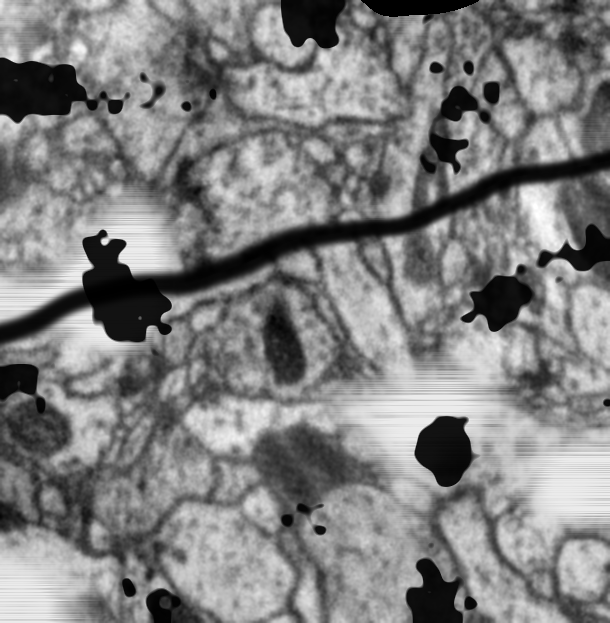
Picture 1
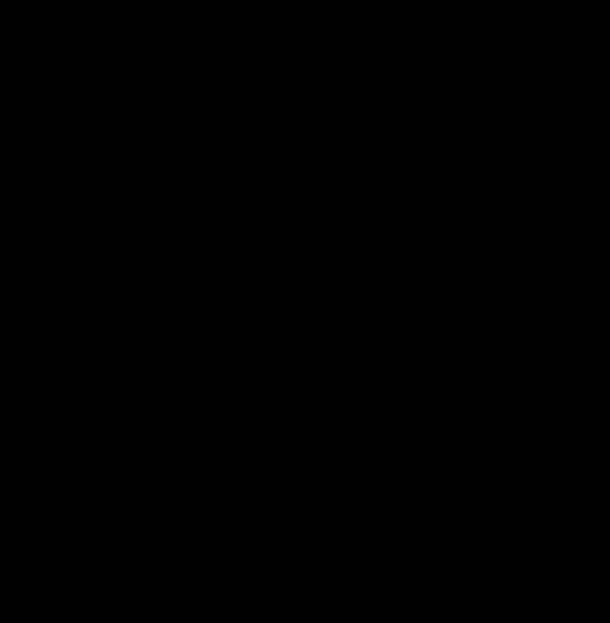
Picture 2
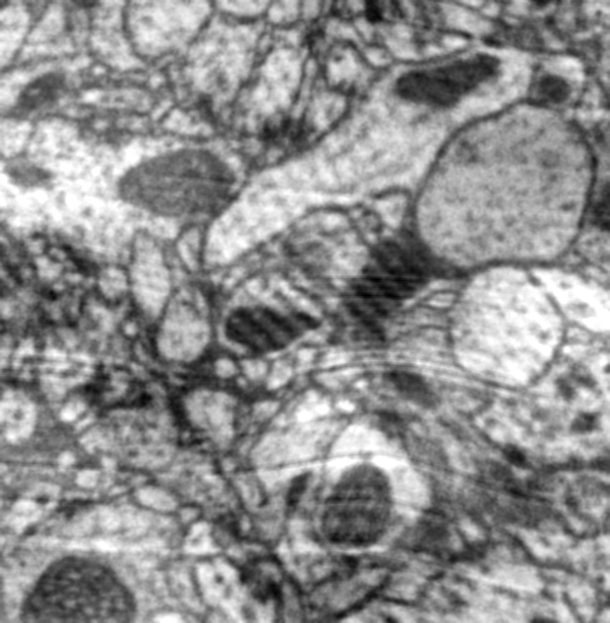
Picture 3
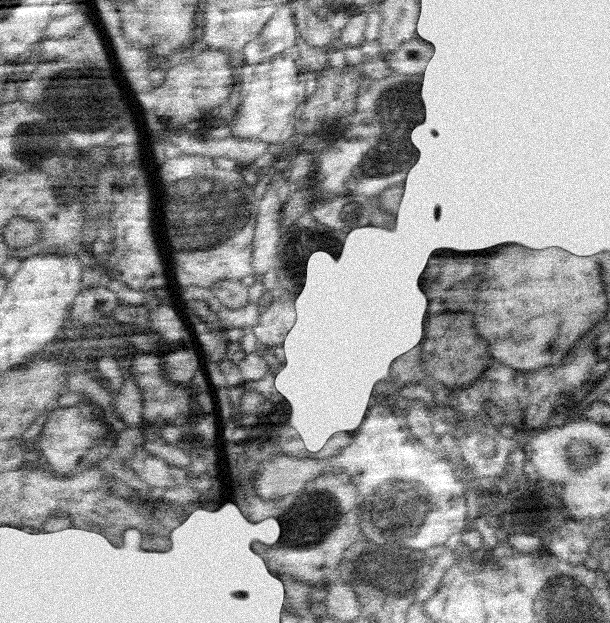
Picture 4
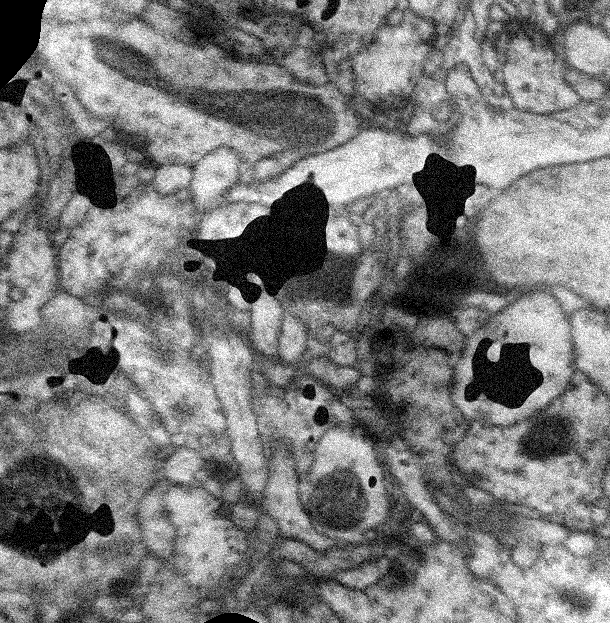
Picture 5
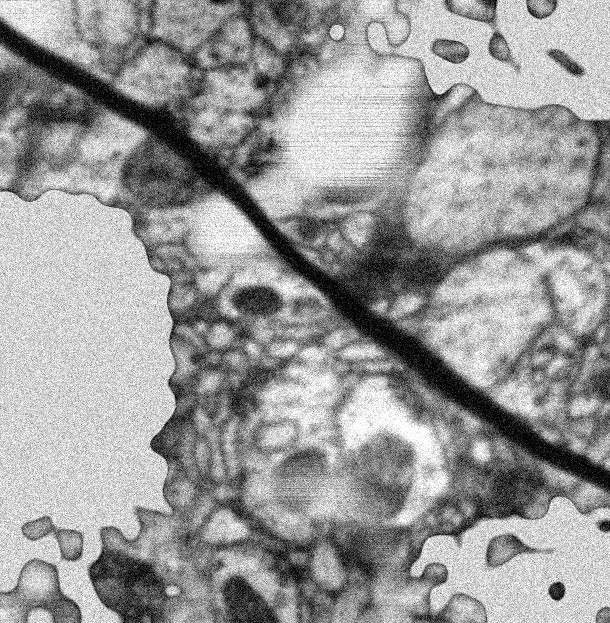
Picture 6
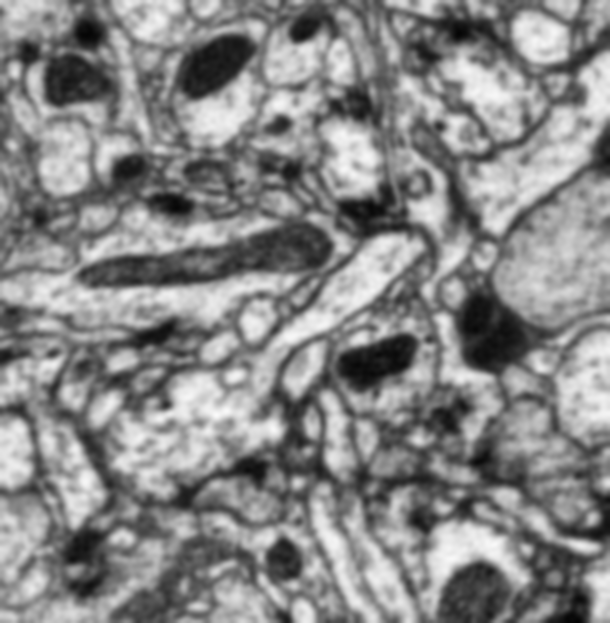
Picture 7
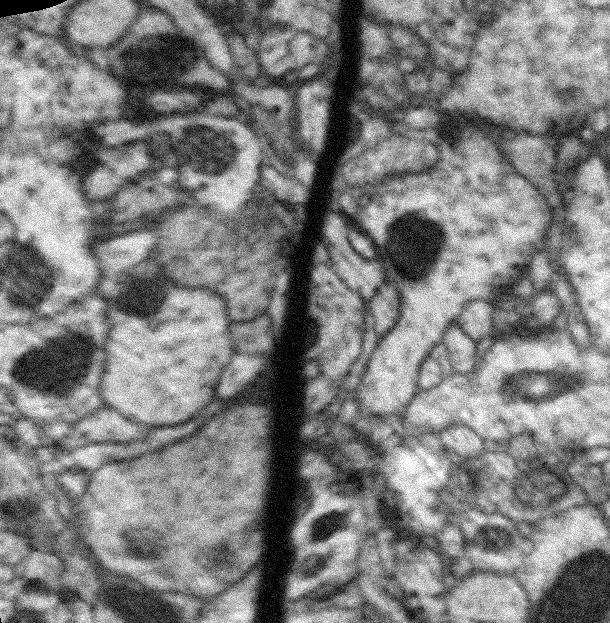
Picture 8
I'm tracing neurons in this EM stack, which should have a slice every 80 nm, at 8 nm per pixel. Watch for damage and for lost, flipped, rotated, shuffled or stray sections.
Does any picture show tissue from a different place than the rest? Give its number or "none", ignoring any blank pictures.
none

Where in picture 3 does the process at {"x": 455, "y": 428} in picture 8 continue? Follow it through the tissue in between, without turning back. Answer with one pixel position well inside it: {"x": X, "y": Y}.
{"x": 186, "y": 123}

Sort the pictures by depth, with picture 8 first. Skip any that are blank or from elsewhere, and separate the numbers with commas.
8, 1, 7, 5, 3, 6, 4

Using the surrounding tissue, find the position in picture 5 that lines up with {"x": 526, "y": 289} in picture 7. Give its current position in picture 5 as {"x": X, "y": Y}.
{"x": 503, "y": 236}

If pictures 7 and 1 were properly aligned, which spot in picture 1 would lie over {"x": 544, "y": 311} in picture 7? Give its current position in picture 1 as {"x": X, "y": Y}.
{"x": 333, "y": 536}

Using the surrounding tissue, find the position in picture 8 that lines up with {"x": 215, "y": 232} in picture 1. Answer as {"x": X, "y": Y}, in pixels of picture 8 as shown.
{"x": 420, "y": 188}

